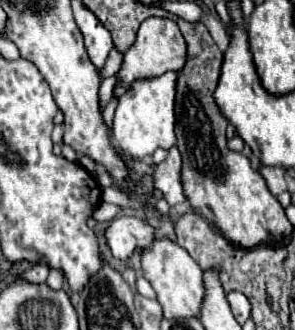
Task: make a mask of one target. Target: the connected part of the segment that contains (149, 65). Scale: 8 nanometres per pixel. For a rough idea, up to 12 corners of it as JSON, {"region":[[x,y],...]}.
{"region":[[141,23],[125,53],[115,95],[135,79],[181,71],[187,45],[177,23]]}

